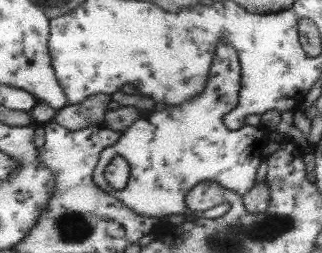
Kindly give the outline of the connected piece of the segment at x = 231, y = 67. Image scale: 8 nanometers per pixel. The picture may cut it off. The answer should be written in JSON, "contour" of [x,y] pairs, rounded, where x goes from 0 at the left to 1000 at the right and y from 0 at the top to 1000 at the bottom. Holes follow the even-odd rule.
{"contour":[[[683,158],[668,198],[646,340],[627,372],[615,372],[590,403],[540,427],[528,419],[503,443],[444,443],[447,458],[376,522],[360,569],[326,585],[304,617],[289,715],[422,846],[463,858],[578,846],[571,866],[596,846],[599,866],[677,862],[696,854],[711,826],[708,798],[646,830],[590,830],[575,794],[584,751],[615,719],[661,711],[699,747],[755,775],[792,731],[798,672],[823,625],[814,589],[839,557],[839,514],[770,494],[736,514],[702,506],[693,458],[714,447],[742,395],[748,261],[736,198],[708,162]],[[366,613],[398,636],[404,656],[404,704],[373,751],[342,743],[323,696],[323,664]]]}

